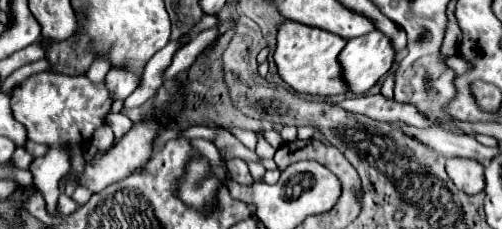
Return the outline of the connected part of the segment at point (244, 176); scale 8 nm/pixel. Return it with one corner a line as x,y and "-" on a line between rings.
229,159
227,167
229,167
229,173
231,173
233,181
237,181
237,183
253,183
253,177
251,177
251,173
247,169
247,163
243,159

